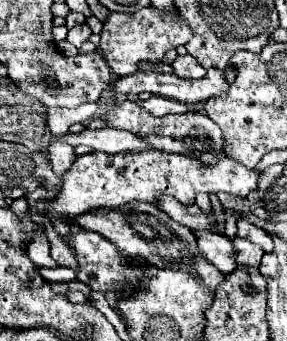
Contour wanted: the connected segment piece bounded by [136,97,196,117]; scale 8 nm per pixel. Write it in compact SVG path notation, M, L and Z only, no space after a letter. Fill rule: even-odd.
M150 97L146 101L136 101L138 107L146 109L154 117L164 117L168 113L188 113L196 111L196 105L180 105L180 101L168 101L166 97Z

